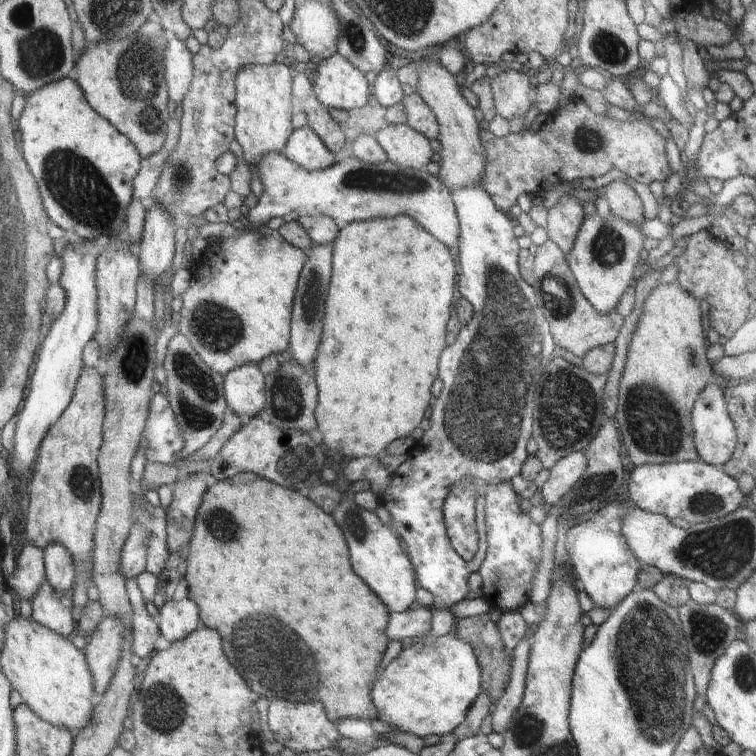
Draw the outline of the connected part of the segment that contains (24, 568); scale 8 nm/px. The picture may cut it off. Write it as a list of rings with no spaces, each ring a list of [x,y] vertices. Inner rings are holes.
[[[28,543],[21,552],[18,568],[9,582],[22,599],[33,602],[42,585],[48,581],[47,557],[45,550],[36,543]]]

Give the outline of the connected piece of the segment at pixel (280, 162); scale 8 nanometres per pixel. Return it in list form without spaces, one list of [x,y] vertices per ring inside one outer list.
[[[268,153],[252,169],[252,176],[259,178],[263,186],[262,195],[257,204],[249,210],[247,222],[243,226],[253,229],[266,225],[277,216],[284,216],[291,210],[299,215],[324,215],[332,218],[339,226],[370,220],[370,218],[394,218],[408,215],[430,230],[446,246],[458,248],[460,225],[449,188],[437,177],[426,170],[409,169],[386,161],[378,164],[369,163],[350,154],[324,170],[309,171],[291,161],[284,153]]]

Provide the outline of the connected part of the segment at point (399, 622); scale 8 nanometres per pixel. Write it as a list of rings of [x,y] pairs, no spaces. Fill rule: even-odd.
[[[417,606],[412,610],[390,614],[390,622],[386,627],[386,636],[389,641],[406,640],[414,636],[425,636],[431,629],[433,608]]]

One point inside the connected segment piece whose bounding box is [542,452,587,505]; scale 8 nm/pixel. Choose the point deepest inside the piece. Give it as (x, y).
(565, 474)

